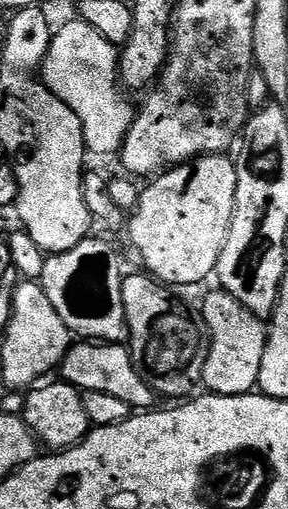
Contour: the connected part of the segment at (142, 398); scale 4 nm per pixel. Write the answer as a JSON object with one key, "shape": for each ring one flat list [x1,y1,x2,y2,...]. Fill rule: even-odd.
{"shape":[[83,339,72,344,63,357,61,377,83,393,105,391,105,395,114,395,135,411,151,411,157,405,156,393,140,379,131,362,131,350,123,343,96,343]]}

